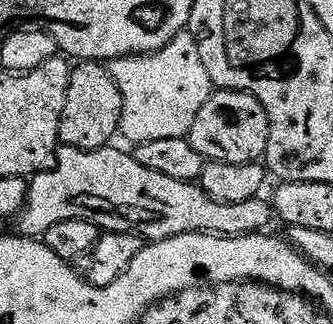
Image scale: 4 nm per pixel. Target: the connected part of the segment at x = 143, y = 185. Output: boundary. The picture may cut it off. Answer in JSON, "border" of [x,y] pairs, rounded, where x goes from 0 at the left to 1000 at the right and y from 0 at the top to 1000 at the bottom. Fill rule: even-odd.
{"border":[[[345,451],[294,457],[285,469],[243,469],[225,457],[177,454],[168,503],[144,531],[120,531],[90,556],[84,611],[51,670],[51,713],[93,735],[123,735],[144,698],[195,679],[261,679],[306,716],[393,716],[423,728],[429,744],[502,741],[553,722],[607,716],[619,728],[760,728],[802,713],[811,679],[826,676],[814,620],[799,611],[745,623],[649,623],[625,611],[604,565],[556,568],[505,549],[495,537],[468,537],[468,525],[441,525],[402,494],[387,466],[363,469]]]}

